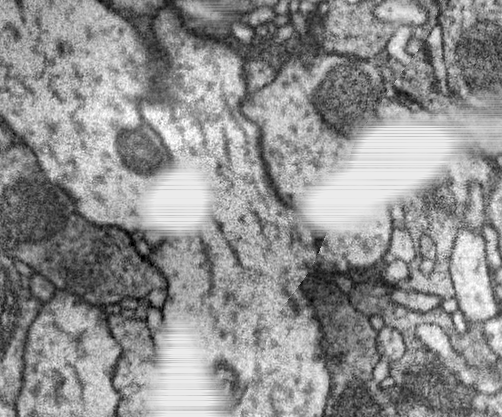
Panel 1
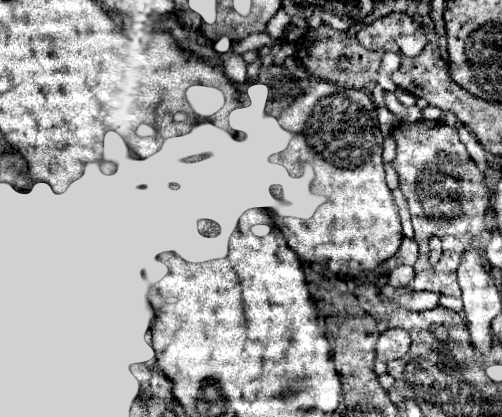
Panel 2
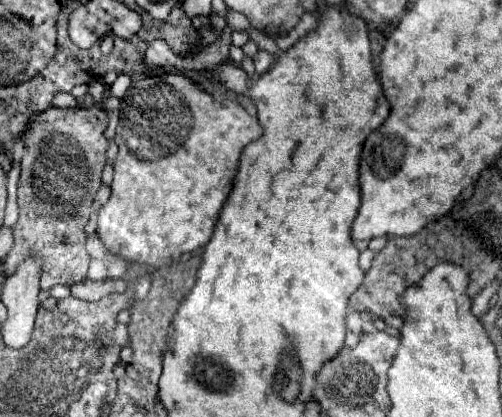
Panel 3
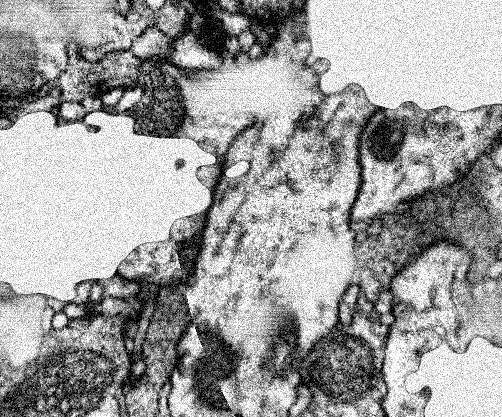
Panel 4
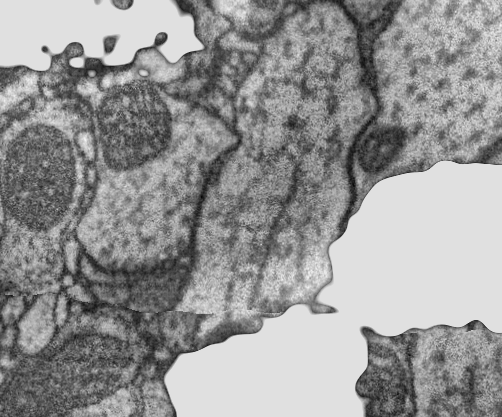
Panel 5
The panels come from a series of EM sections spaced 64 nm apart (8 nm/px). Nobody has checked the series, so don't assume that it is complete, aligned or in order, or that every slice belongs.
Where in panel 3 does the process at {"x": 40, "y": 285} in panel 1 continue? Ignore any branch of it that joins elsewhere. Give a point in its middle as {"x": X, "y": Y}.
{"x": 480, "y": 304}

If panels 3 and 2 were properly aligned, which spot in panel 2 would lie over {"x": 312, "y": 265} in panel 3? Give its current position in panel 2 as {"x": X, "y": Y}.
{"x": 187, "y": 277}

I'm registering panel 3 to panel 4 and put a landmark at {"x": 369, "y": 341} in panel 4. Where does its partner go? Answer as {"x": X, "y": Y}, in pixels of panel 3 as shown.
{"x": 375, "y": 356}

